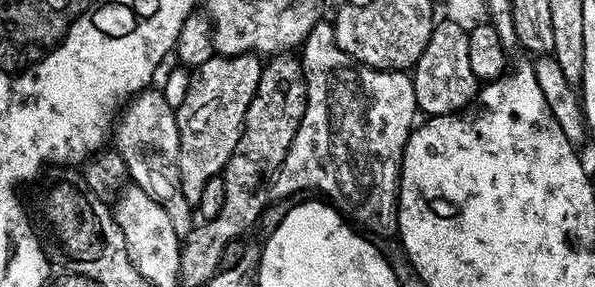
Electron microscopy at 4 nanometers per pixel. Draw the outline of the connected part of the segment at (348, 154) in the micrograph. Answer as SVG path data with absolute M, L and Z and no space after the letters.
M320 19L311 27L301 45L301 59L307 83L305 114L301 118L301 126L297 126L289 154L285 154L285 162L281 162L279 173L271 182L270 195L275 198L291 198L294 192L316 188L317 191L324 192L319 194L326 197L360 229L368 228L363 229L368 233L390 233L397 224L397 189L403 151L417 124L417 98L413 94L410 75L403 70L371 68L345 54L345 50L337 46L335 25L330 19Z

